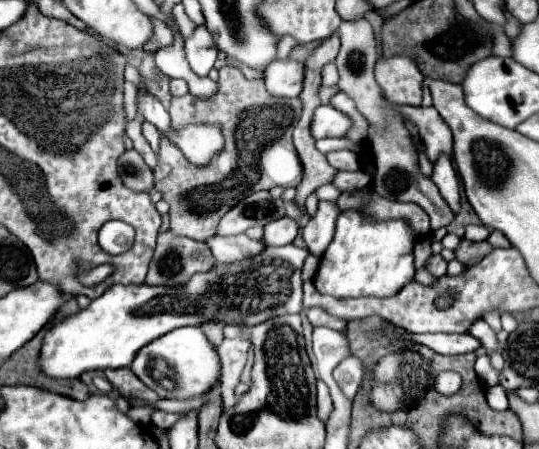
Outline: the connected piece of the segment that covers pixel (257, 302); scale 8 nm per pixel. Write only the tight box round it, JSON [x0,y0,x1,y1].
[41,244,309,378]

